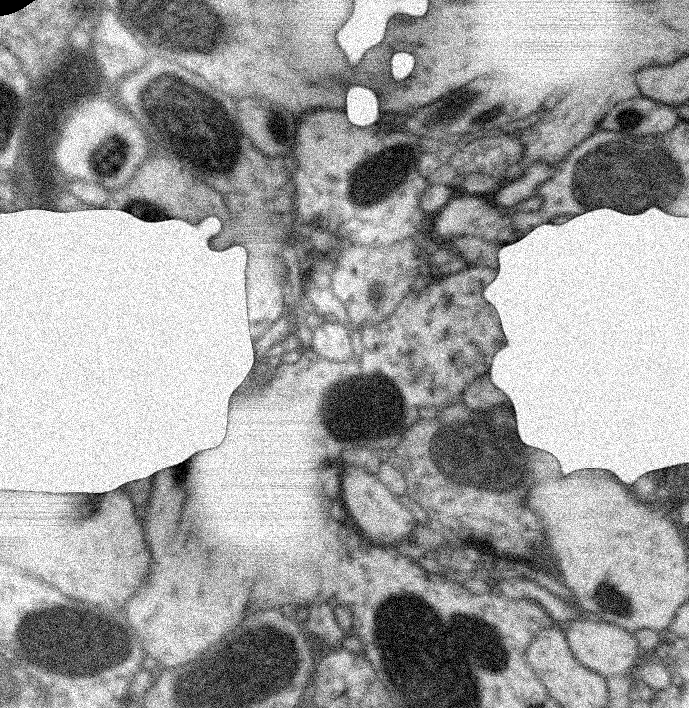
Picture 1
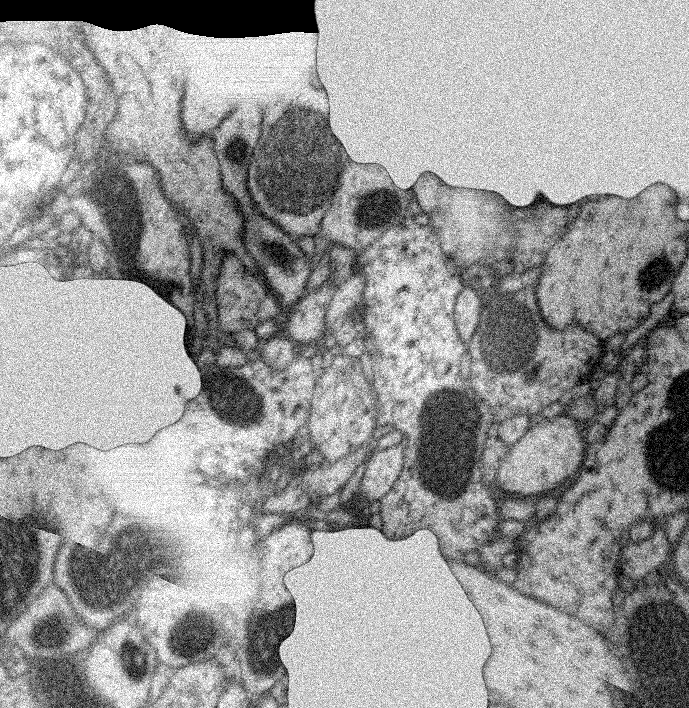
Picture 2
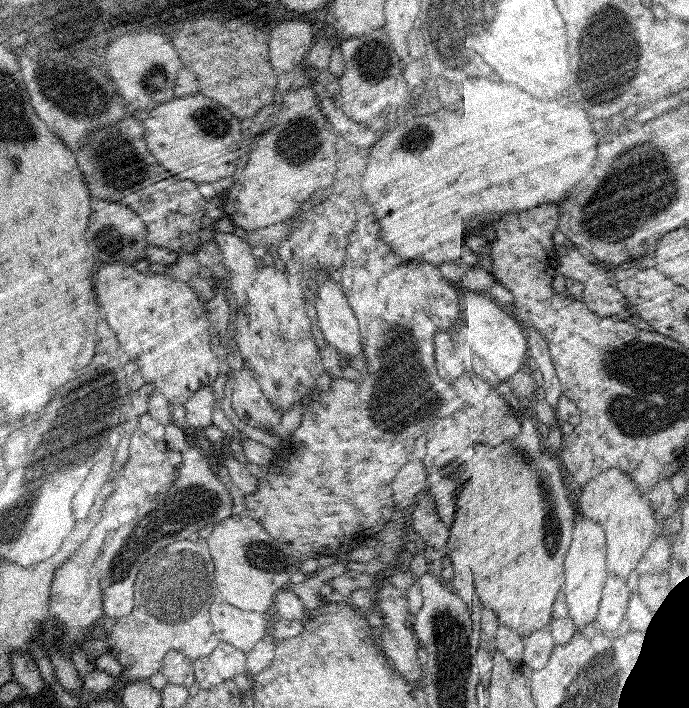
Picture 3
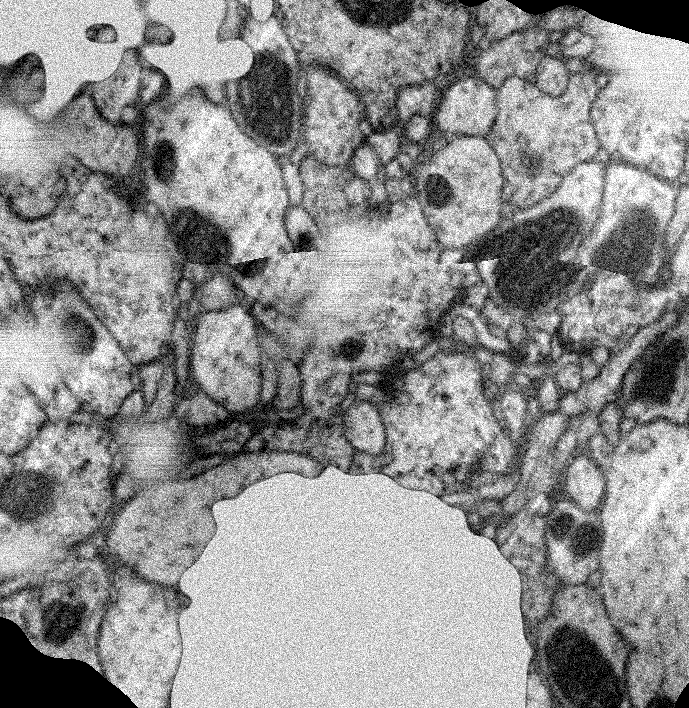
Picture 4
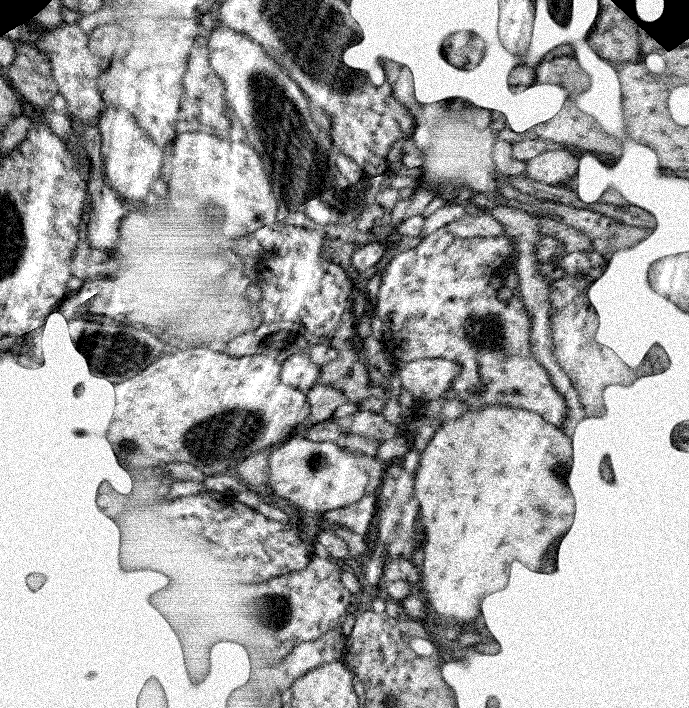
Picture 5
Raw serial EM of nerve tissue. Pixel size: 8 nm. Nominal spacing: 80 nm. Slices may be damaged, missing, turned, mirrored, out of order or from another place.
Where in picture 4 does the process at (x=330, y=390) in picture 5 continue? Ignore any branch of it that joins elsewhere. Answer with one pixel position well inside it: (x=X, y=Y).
(x=292, y=333)

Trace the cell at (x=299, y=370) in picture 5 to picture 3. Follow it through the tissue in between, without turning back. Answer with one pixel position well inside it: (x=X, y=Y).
(x=410, y=483)

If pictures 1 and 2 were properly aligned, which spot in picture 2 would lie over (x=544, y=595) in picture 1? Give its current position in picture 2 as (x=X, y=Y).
(x=652, y=325)

